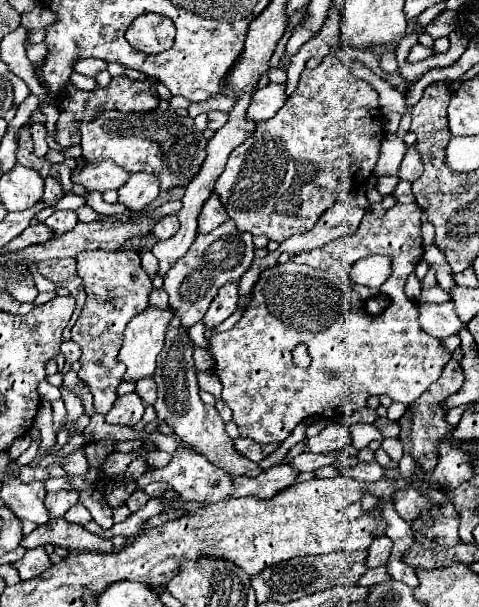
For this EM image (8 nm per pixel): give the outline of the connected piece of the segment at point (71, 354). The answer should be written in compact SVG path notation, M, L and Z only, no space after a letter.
M68 341L68 343L62 343L62 345L60 345L60 353L64 355L64 361L70 365L70 363L78 361L78 357L80 357L80 347L78 347L74 341Z

